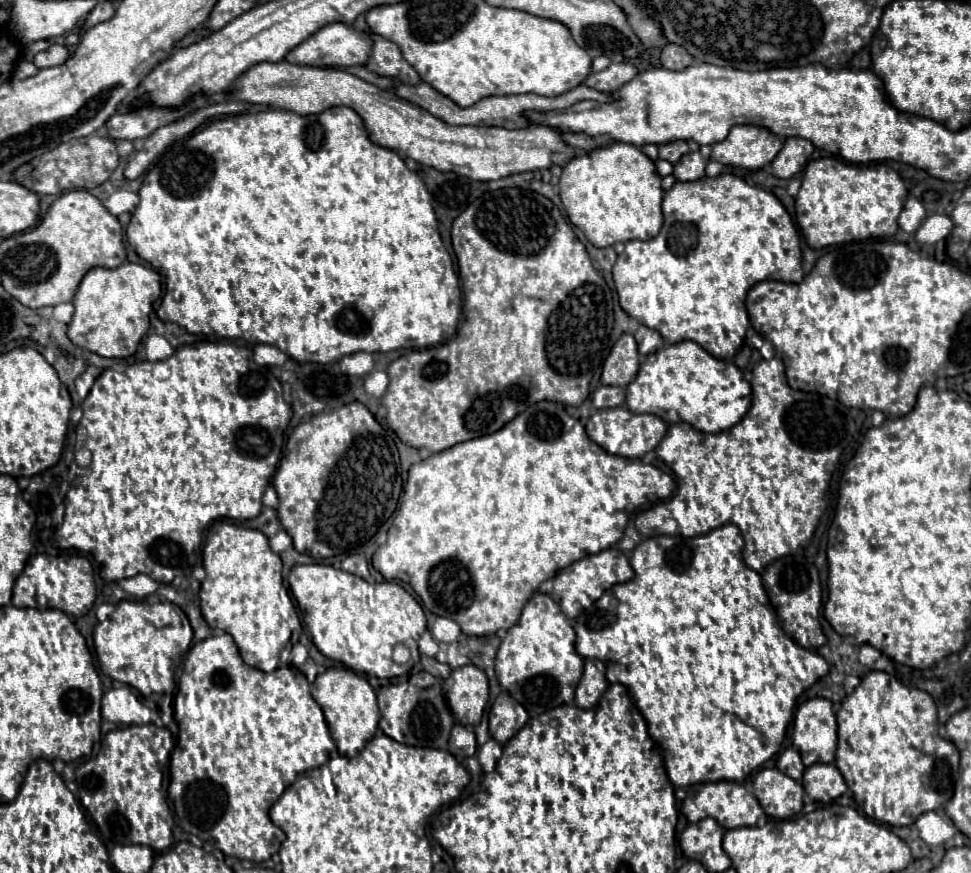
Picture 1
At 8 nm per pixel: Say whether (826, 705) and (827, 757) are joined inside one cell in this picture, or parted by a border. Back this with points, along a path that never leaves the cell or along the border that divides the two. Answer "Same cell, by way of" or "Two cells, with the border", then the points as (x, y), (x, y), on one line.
Same cell, by way of (832, 729)

